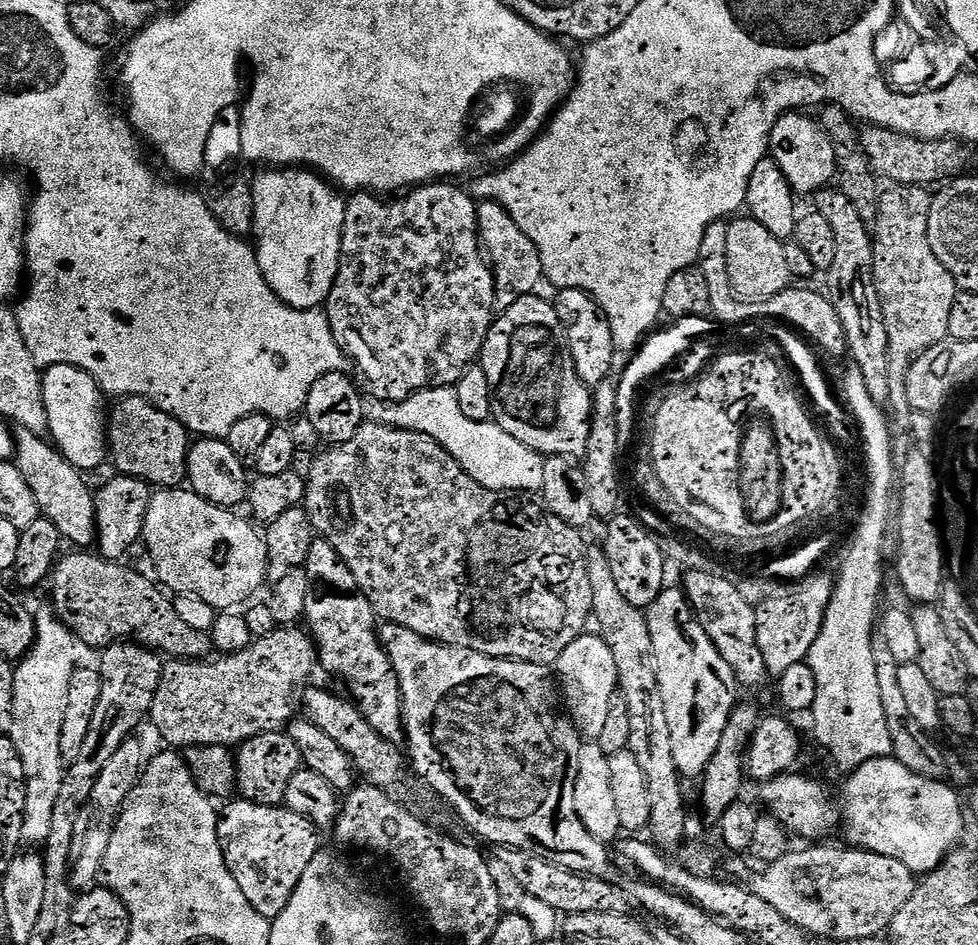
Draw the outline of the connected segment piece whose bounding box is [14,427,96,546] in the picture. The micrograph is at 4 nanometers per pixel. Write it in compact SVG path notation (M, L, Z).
M17 427L14 437L14 463L33 492L39 515L53 523L67 543L69 540L72 544L80 544L76 546L91 545L96 527L94 496L91 491L88 493L87 486L80 481L81 473L43 435L37 434L33 429Z

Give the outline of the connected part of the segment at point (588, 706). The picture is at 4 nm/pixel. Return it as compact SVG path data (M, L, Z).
M599 634L578 637L570 642L570 646L566 646L566 650L562 650L562 654L556 659L554 672L558 677L558 688L563 699L564 696L568 699L567 711L572 723L576 725L577 733L589 741L599 741L599 736L608 724L612 695L618 692L617 670L606 641Z

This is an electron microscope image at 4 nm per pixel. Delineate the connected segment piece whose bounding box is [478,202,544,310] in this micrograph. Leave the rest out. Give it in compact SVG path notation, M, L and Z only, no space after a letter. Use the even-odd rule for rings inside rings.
M485 203L482 212L483 215L478 220L478 228L482 233L482 248L492 269L492 277L496 280L495 307L503 310L516 303L521 296L531 296L537 291L536 287L544 276L544 267L534 242L530 242L528 236L522 234L522 230L499 204ZM484 212L488 216L484 216Z

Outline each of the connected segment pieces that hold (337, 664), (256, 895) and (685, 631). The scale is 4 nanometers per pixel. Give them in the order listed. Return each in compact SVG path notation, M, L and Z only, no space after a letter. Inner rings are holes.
M344 590L313 591L304 603L303 623L310 633L312 643L318 653L319 667L324 667L332 676L344 680L348 687L347 695L351 697L357 708L377 734L389 742L396 742L402 736L402 709L400 706L400 683L388 661L388 654L384 651L378 637L378 617L368 605L363 595L347 596Z
M243 798L230 803L224 804L218 816L217 838L224 862L246 902L271 922L286 910L286 902L290 902L298 882L306 874L306 866L316 857L317 829L284 806L257 804Z
M665 587L646 609L653 662L656 668L659 707L663 708L670 732L670 754L676 772L683 778L703 777L708 763L718 750L718 738L736 708L736 676L726 666L722 654L696 619L695 613L679 587Z

